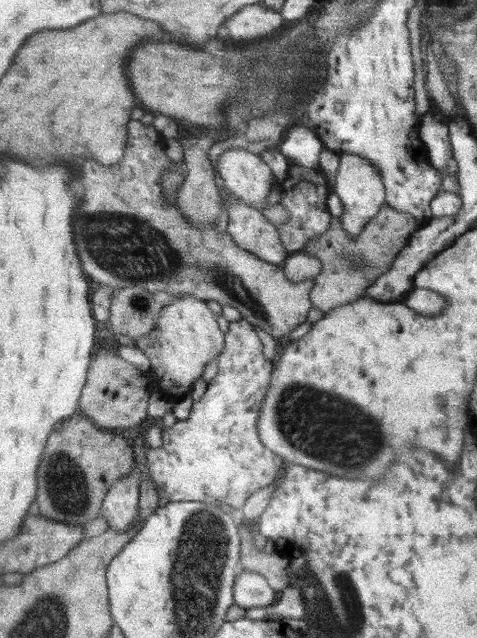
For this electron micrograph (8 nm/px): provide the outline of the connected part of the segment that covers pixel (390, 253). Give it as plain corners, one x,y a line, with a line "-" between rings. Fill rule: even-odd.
387,203
356,239
348,235
341,218
333,215
328,233
312,239
304,249
306,253
322,262
322,271
318,277
314,277
315,289
310,294
315,307
326,314
339,305
365,299
368,287
393,267
398,254
407,246
418,229
417,219
413,215
396,211

